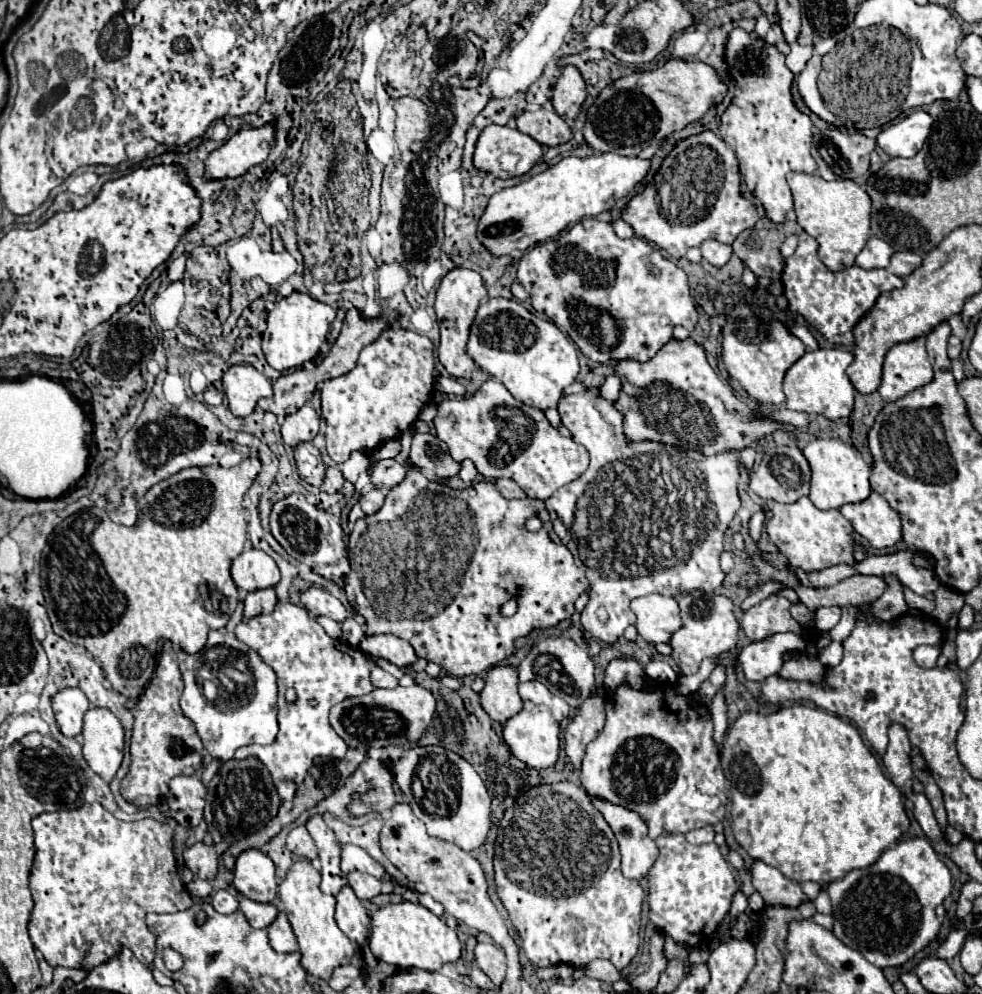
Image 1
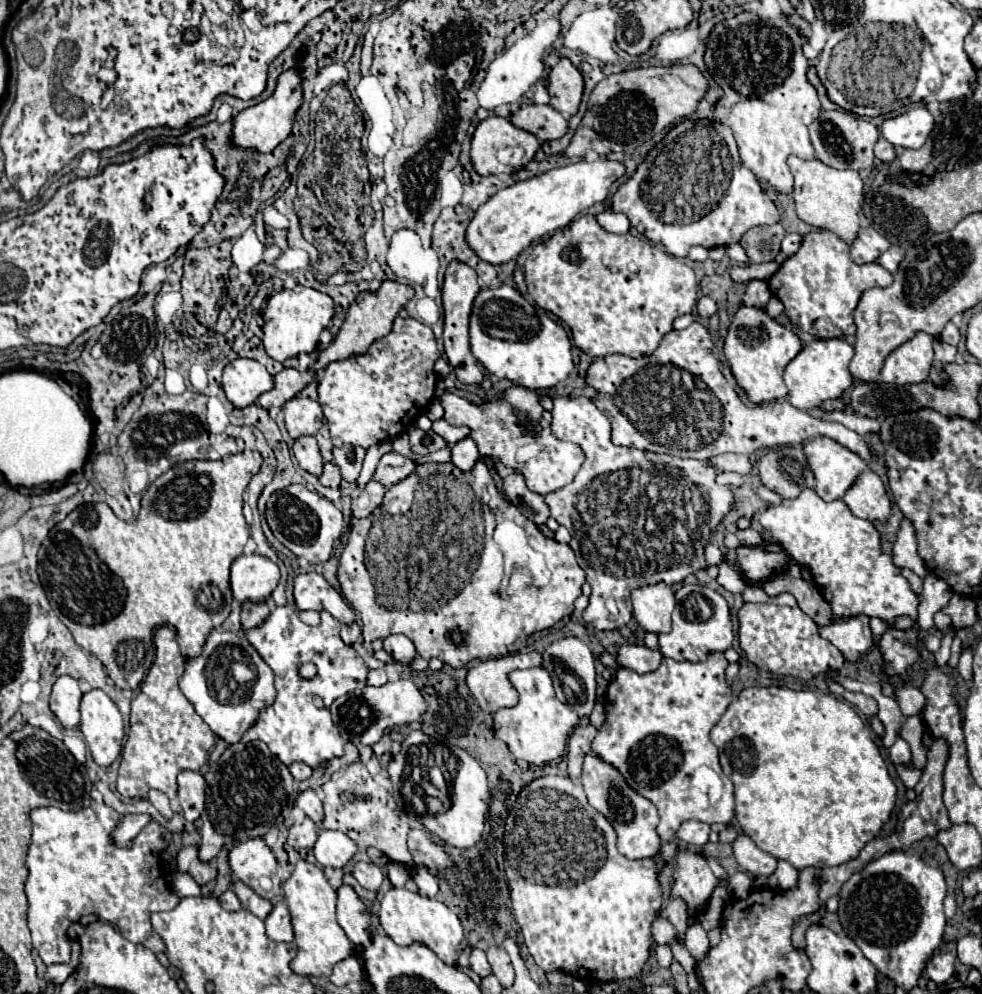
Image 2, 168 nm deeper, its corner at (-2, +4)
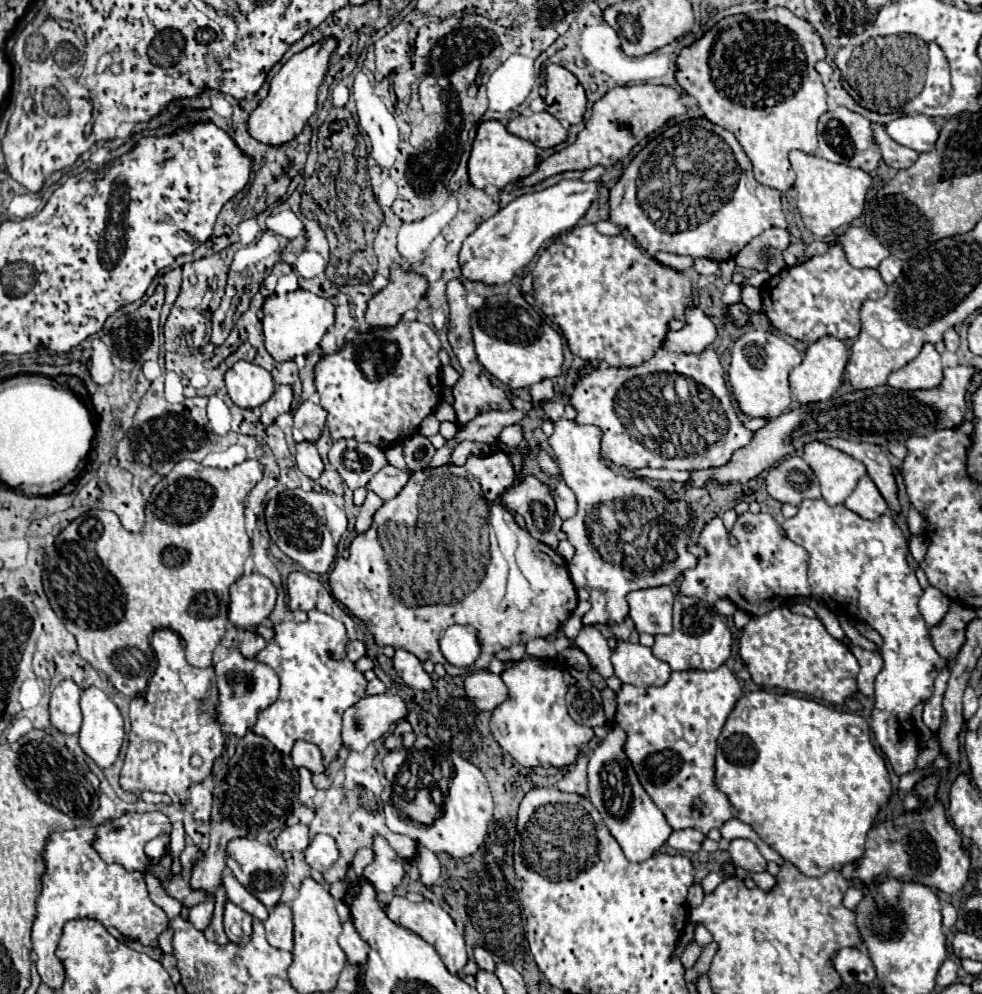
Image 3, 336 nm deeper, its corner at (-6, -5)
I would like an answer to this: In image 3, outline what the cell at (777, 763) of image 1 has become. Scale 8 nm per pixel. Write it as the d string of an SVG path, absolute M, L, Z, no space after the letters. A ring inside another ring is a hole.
M764 690L744 694L734 710L730 712L726 726L718 738L718 752L716 752L716 786L730 798L730 804L736 808L734 816L742 820L744 824L752 826L752 830L760 836L762 842L766 842L772 850L776 850L786 862L792 862L802 874L806 876L824 876L828 870L840 870L844 864L850 864L858 860L864 854L864 842L866 834L872 828L878 812L882 806L888 804L892 796L892 786L886 770L886 762L881 754L878 754L870 740L870 726L860 714L852 712L840 712L830 706L824 706L810 698L796 698L794 694L770 694Z

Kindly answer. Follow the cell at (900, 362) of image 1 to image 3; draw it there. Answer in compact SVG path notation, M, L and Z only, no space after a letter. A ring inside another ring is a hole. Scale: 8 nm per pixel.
M924 344L920 354L904 368L888 376L888 386L904 390L930 390L942 382L940 354L932 344Z

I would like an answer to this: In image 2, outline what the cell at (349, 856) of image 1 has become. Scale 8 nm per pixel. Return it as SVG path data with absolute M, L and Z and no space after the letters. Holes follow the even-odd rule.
M324 829L318 833L318 841L314 843L314 857L320 865L332 865L342 869L356 853L356 843L340 831Z

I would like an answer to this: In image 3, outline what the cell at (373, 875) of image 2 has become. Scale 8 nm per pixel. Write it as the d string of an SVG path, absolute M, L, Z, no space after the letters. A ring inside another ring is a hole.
M380 836L374 838L372 850L376 858L370 866L364 868L364 880L368 880L376 888L376 892L392 892L402 882L404 862Z

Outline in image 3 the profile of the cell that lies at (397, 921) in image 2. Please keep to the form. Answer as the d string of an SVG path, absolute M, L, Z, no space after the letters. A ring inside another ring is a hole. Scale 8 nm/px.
M394 896L392 902L386 908L386 914L388 914L388 918L394 924L398 924L398 926L402 926L406 930L412 930L422 940L426 940L428 944L432 944L436 948L436 952L440 954L440 958L444 960L446 968L452 974L458 974L466 966L466 960L468 958L466 958L466 948L464 948L464 934L458 930L458 926L454 924L454 920L450 918L450 914L444 908L432 904L430 900L424 900L424 902L418 902L416 904L416 902L410 902L408 898Z

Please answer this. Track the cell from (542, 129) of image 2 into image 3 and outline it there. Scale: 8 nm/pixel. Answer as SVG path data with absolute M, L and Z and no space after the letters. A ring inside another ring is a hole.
M548 112L538 114L518 114L510 120L508 132L516 134L518 138L530 140L538 148L554 148L568 138L568 130Z

